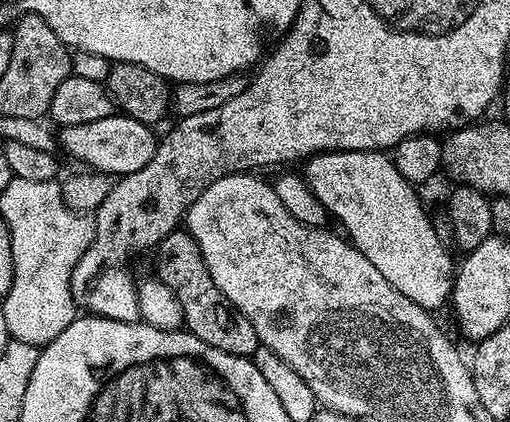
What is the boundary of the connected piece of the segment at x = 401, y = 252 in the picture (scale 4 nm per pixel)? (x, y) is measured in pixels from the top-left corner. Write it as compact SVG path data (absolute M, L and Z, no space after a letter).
M386 151L317 152L303 166L301 175L312 194L325 205L334 219L336 216L343 223L342 231L346 239L361 254L365 254L365 258L369 258L369 262L373 262L373 266L377 266L381 274L385 274L385 282L389 282L389 286L405 294L405 298L417 302L417 306L428 310L436 310L435 308L450 301L451 288L455 285L456 261L451 261L452 253L445 246L441 246L437 239L429 214L423 211L425 206L416 185L398 172L392 157Z

